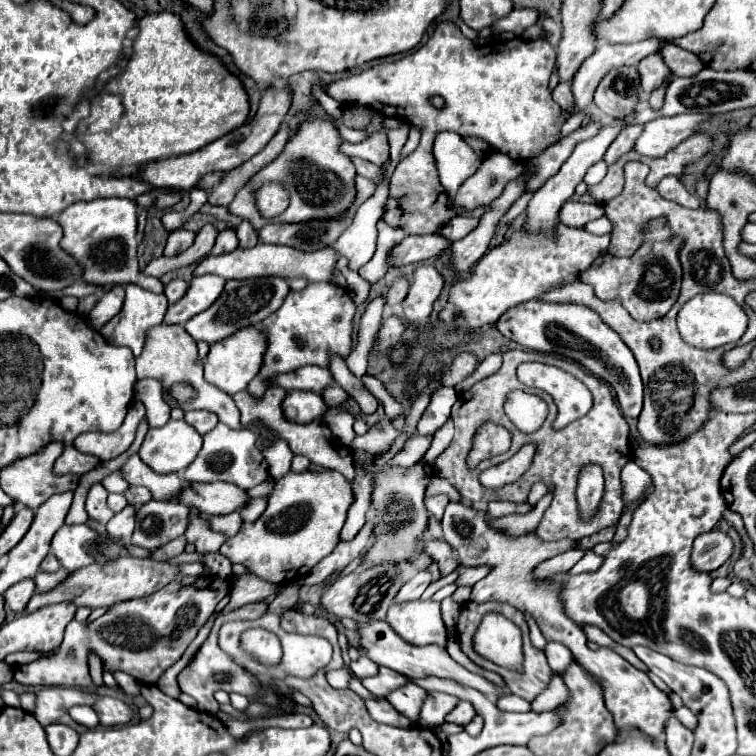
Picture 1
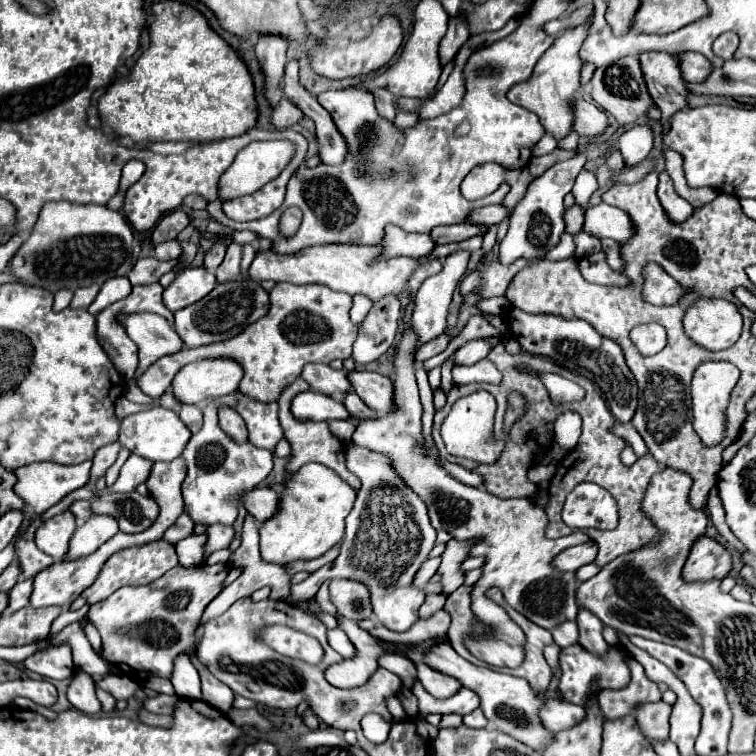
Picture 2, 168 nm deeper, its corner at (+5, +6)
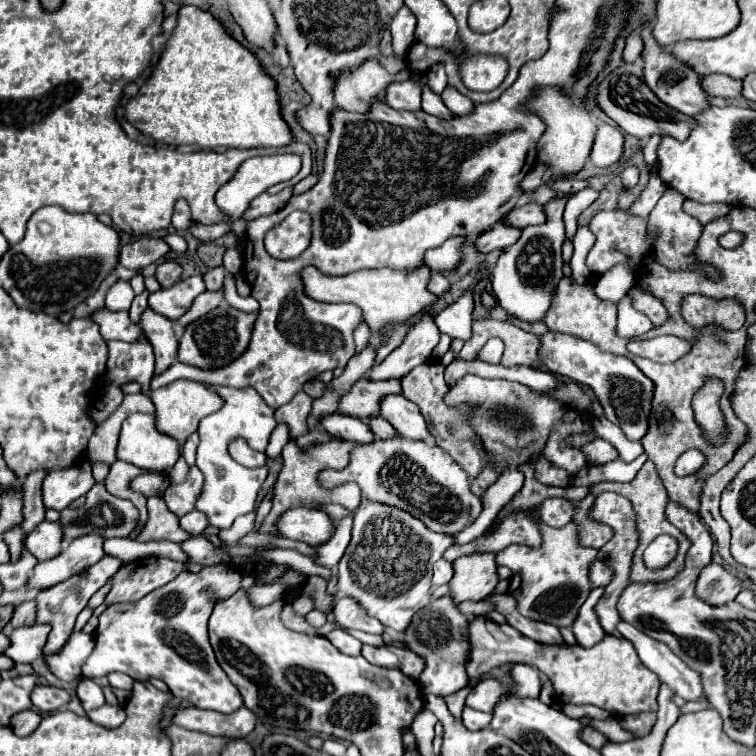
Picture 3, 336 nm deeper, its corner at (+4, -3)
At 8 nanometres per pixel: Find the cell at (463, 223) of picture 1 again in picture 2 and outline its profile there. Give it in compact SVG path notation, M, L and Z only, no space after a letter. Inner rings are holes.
M485 206L485 208L473 210L467 216L467 222L479 224L479 226L491 226L491 224L499 224L507 216L509 216L509 210L503 206Z

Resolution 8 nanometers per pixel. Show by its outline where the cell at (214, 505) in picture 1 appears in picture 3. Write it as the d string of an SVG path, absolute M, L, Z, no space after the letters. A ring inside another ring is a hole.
M290 509L280 517L278 529L288 539L318 547L332 537L334 521L318 509Z

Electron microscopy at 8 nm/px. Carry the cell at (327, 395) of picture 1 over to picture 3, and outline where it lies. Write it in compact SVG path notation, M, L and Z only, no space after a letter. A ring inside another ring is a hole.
M374 417L372 421L368 421L368 427L376 433L378 439L394 439L394 437L398 437L398 431L382 417Z

